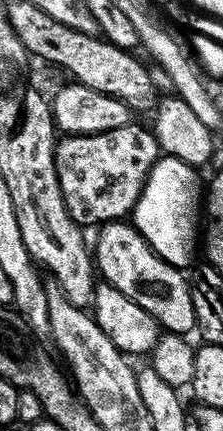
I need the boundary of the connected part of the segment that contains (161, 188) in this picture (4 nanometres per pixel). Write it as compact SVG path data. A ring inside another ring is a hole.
M161 156L153 163L153 167L145 176L141 194L137 203L132 208L131 219L137 225L137 230L142 234L144 245L150 246L156 254L167 264L178 268L185 265L193 258L193 253L199 250L199 194L197 198L197 174L184 162L181 156Z

